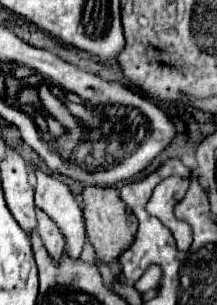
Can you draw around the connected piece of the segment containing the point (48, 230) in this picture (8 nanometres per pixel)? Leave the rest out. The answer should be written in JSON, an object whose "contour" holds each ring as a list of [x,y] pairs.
{"contour":[[[38,211],[38,233],[40,233],[46,249],[50,251],[50,255],[58,257],[64,251],[66,241],[62,239],[62,231],[58,231],[54,227],[54,221],[44,211]]]}

